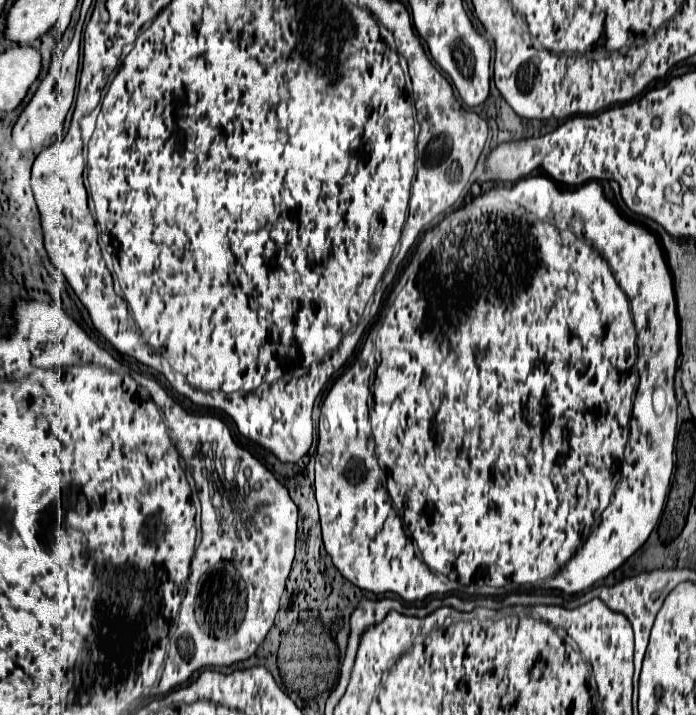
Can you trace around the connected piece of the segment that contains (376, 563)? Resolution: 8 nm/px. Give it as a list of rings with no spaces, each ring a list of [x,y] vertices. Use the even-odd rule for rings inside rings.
[[[531,176],[515,182],[513,186],[503,186],[497,190],[489,190],[469,202],[467,206],[451,212],[445,216],[433,230],[429,230],[413,254],[411,262],[413,274],[409,276],[405,288],[399,292],[391,308],[387,310],[387,316],[381,324],[381,330],[375,340],[375,366],[367,364],[367,359],[374,349],[374,341],[367,341],[360,351],[359,359],[345,374],[337,378],[337,382],[331,386],[329,394],[325,396],[325,402],[321,406],[321,420],[319,420],[319,442],[317,442],[317,456],[315,456],[315,494],[319,504],[319,516],[321,516],[321,528],[323,528],[323,544],[327,554],[333,558],[335,568],[355,586],[369,590],[373,594],[383,592],[395,592],[407,602],[423,600],[425,596],[443,595],[455,592],[455,582],[463,586],[471,586],[475,582],[485,582],[489,586],[505,586],[509,580],[515,584],[543,584],[543,588],[557,588],[565,596],[573,596],[591,588],[597,580],[603,580],[607,574],[617,570],[637,548],[645,544],[651,530],[655,528],[667,494],[671,486],[671,476],[675,468],[675,445],[677,439],[677,398],[675,394],[675,372],[677,372],[677,360],[679,360],[679,318],[677,318],[677,304],[673,294],[673,278],[669,272],[669,266],[663,258],[663,252],[651,232],[645,228],[627,222],[619,216],[617,208],[603,196],[603,188],[599,182],[587,182],[575,190],[561,190],[555,186],[555,182],[547,176]],[[655,388],[663,388],[667,394],[667,408],[663,414],[655,414],[651,394]]]

